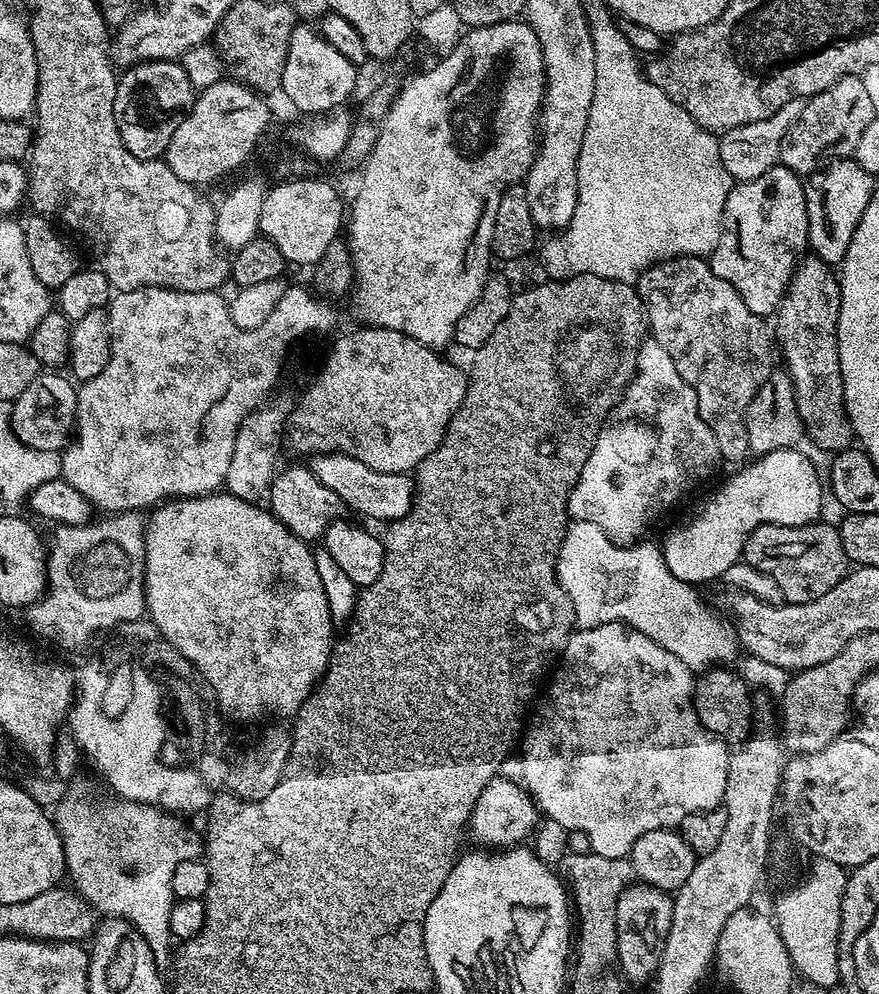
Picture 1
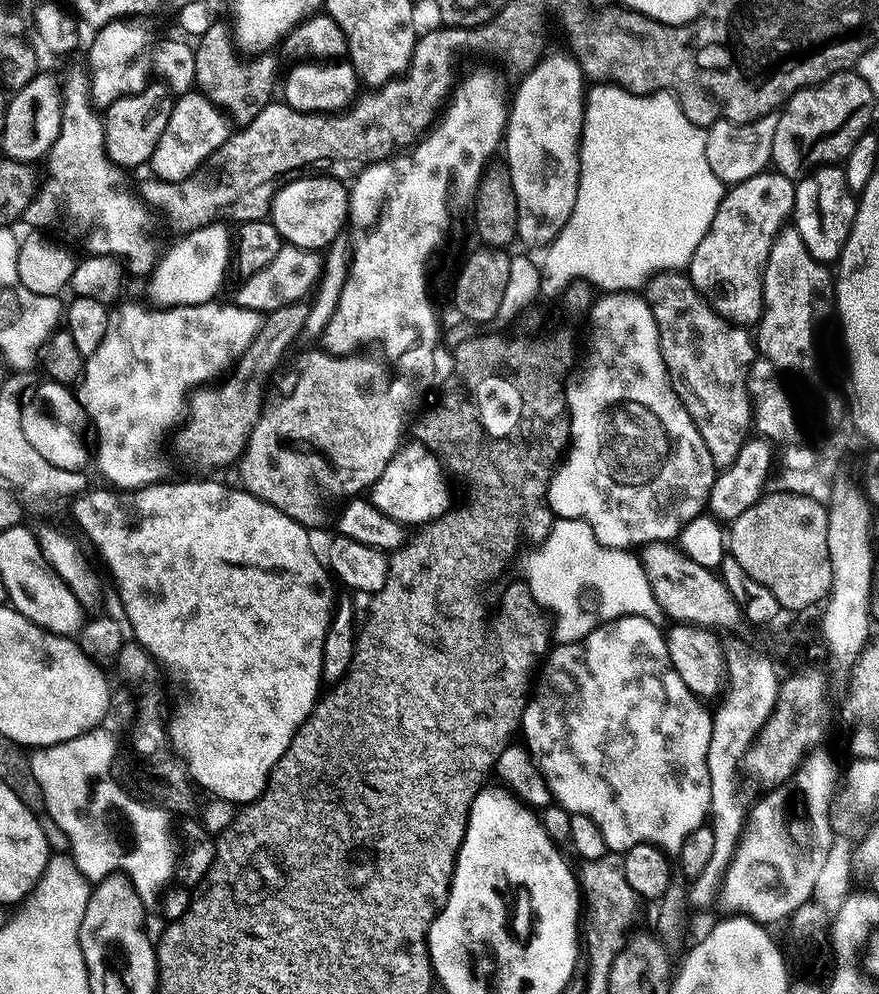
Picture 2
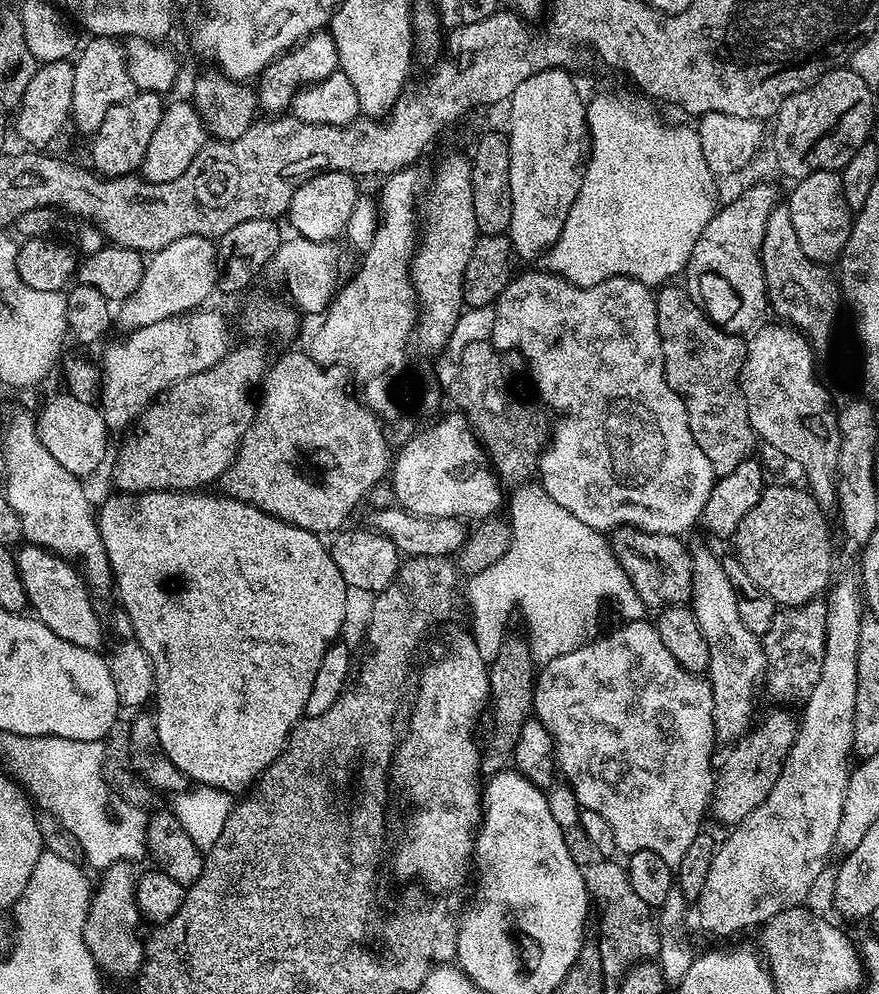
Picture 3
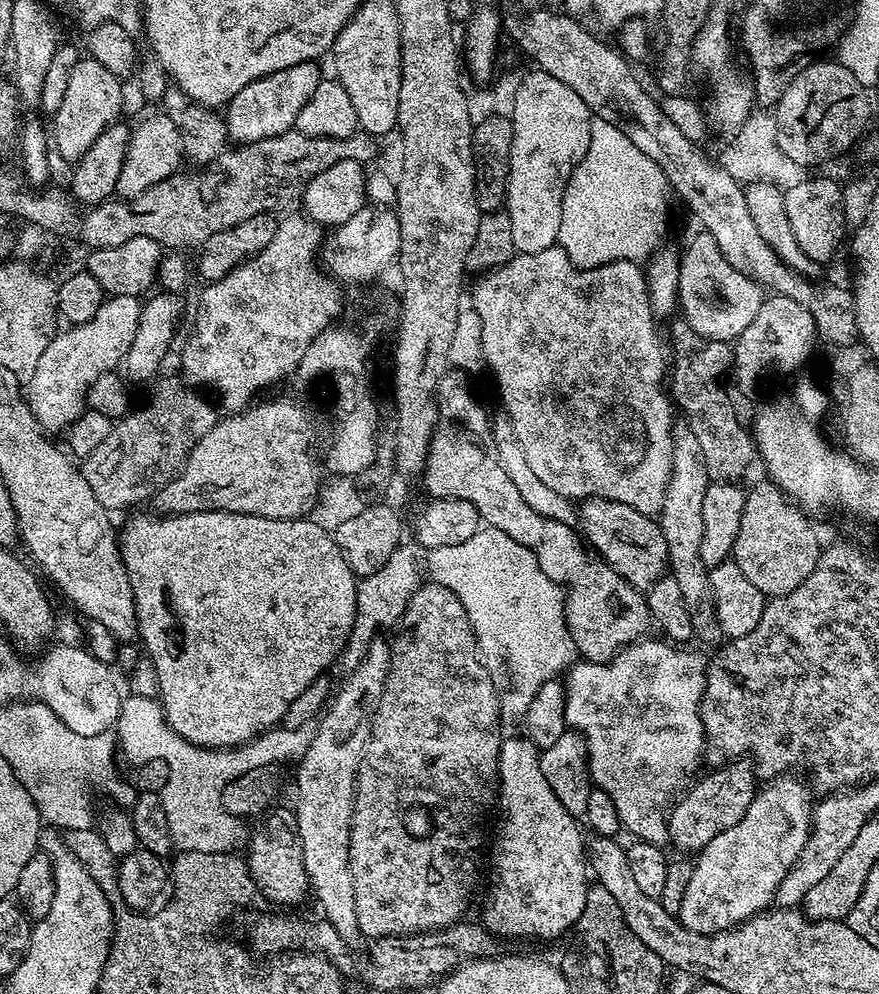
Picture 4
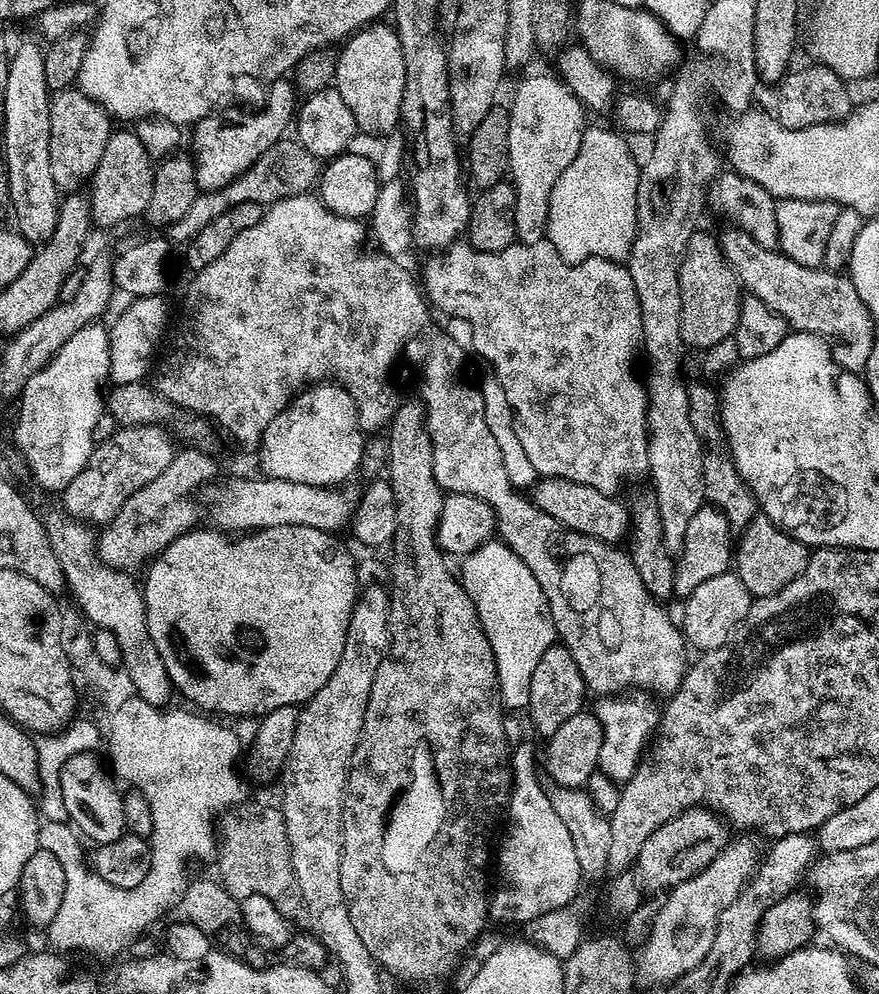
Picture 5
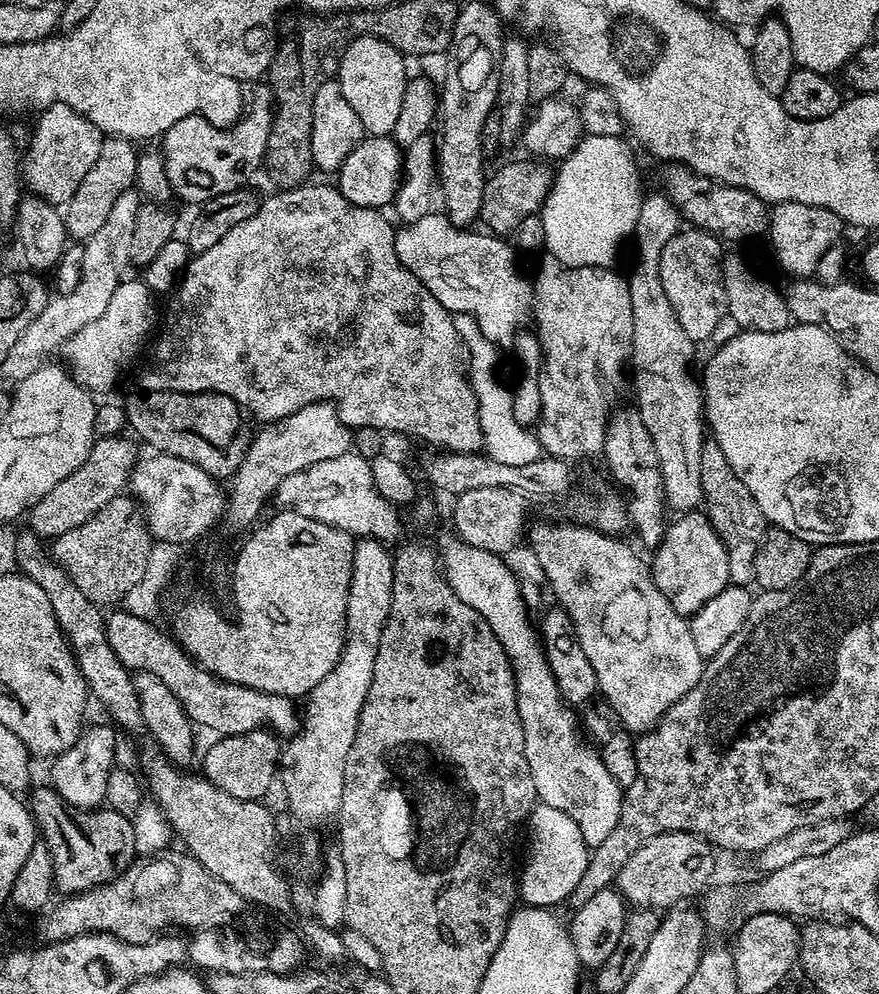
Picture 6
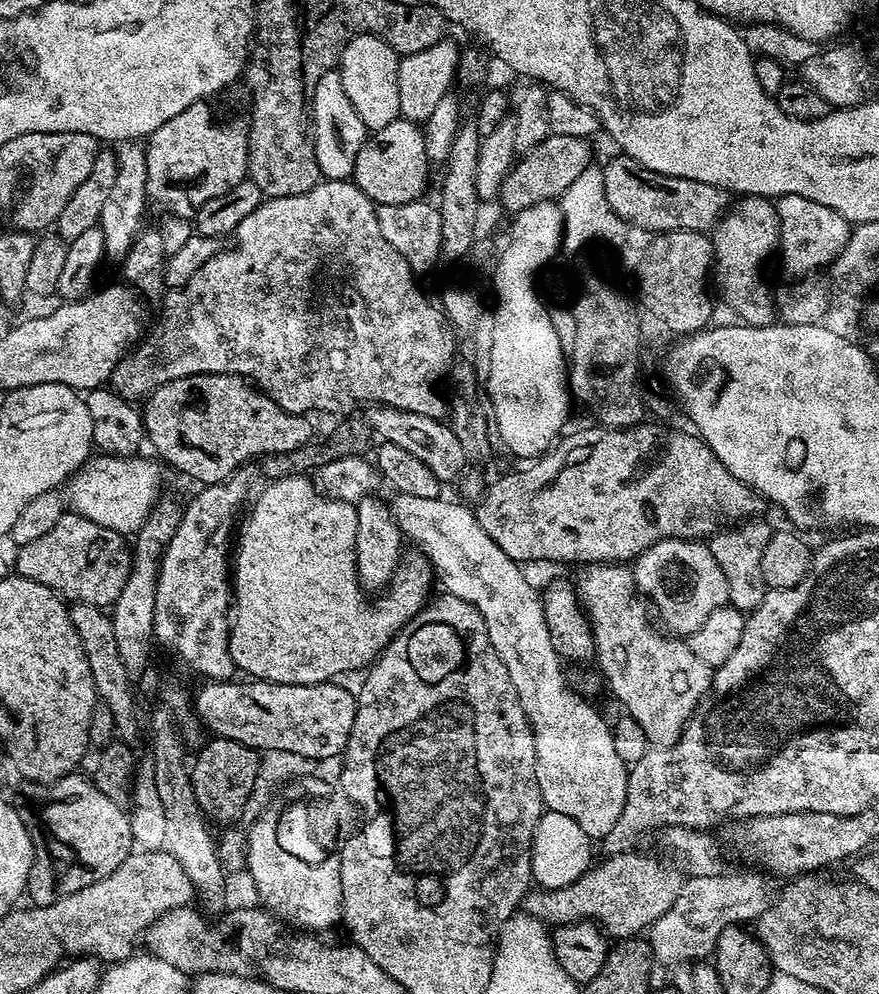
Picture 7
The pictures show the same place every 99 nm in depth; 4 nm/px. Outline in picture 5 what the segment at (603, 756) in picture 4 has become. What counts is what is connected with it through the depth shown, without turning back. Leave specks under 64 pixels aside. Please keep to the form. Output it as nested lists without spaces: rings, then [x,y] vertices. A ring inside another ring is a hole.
[[[613,694],[599,697],[595,702],[594,713],[602,724],[602,750],[599,771],[611,780],[627,782],[640,763],[657,731],[662,715],[661,709],[648,694]]]

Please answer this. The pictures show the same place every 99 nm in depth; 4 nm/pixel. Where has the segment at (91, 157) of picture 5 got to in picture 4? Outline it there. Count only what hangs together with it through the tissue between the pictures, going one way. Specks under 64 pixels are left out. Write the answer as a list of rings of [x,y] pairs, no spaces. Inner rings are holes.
[[[82,58],[70,74],[66,94],[62,97],[62,106],[51,117],[50,140],[54,152],[64,160],[75,162],[81,160],[90,146],[111,124],[121,119],[120,111],[124,108],[124,92],[120,89],[122,80],[91,58]]]

